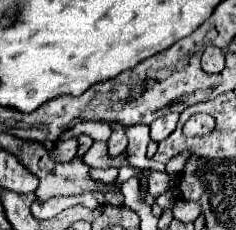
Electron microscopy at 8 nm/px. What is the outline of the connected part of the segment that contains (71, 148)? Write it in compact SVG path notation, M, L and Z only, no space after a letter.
M77 138L55 144L53 150L48 154L51 159L59 163L65 163L67 160L75 158L75 154L77 154Z

